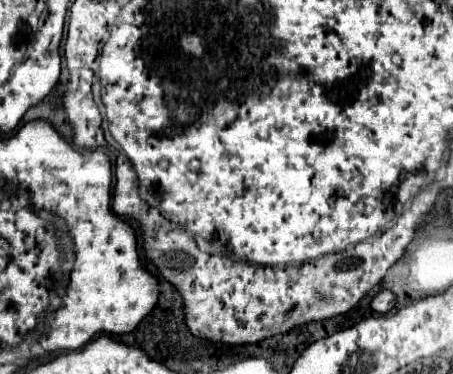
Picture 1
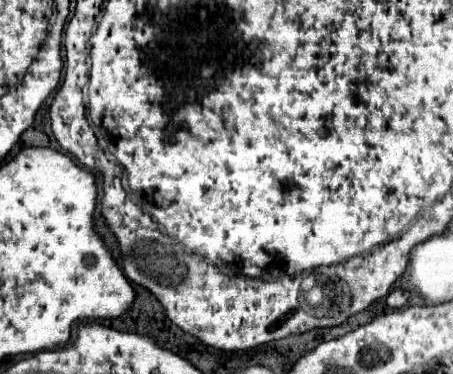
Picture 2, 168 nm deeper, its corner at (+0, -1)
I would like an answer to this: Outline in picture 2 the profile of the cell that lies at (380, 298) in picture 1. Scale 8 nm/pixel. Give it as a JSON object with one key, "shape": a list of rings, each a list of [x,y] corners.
{"shape":[[[394,289],[388,297],[386,297],[386,305],[388,307],[392,307],[392,309],[398,309],[398,307],[404,307],[406,305],[406,301],[408,301],[408,291],[404,291],[404,289]]]}

